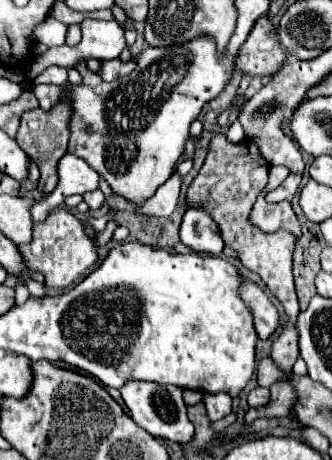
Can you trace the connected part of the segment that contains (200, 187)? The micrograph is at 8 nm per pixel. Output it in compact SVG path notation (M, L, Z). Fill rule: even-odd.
M222 133L216 135L210 143L210 151L204 161L204 167L198 173L198 177L192 181L186 199L188 199L190 207L204 205L212 213L212 217L220 225L224 243L230 245L238 253L238 259L242 261L242 265L246 269L260 275L260 279L266 283L270 293L282 303L288 323L283 332L278 335L278 339L272 343L270 357L272 357L272 361L276 361L276 367L288 375L288 373L292 373L292 367L294 367L296 359L300 357L296 329L300 306L296 291L294 291L294 279L292 279L292 251L294 251L296 237L292 237L292 233L282 231L282 229L274 231L274 233L262 233L248 221L248 215L252 211L256 197L268 183L268 165L262 159L262 155L258 155L258 153L260 153L258 147L248 139L234 145L234 143L226 141L226 137Z

